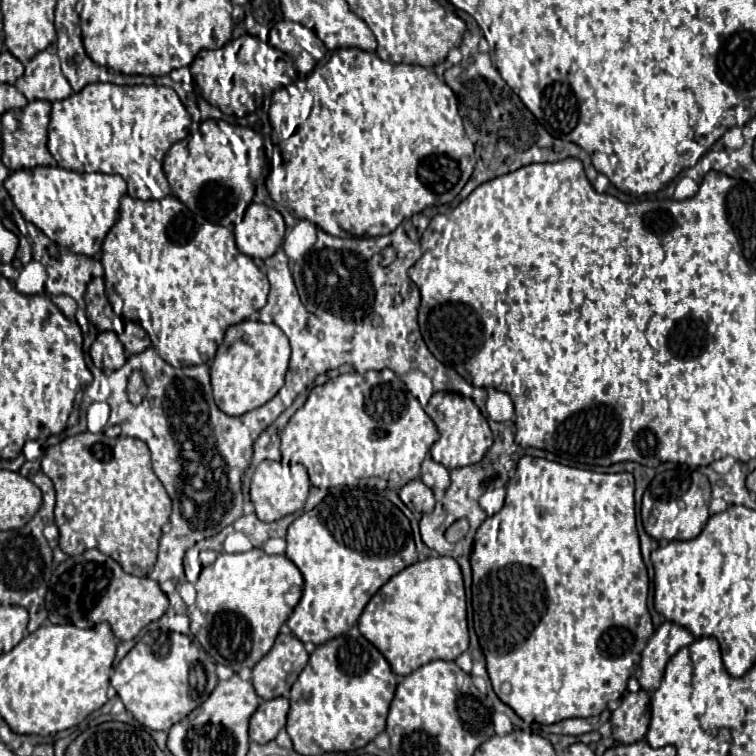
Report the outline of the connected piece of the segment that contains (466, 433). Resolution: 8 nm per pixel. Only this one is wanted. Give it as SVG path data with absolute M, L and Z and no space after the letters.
M436 392L426 406L426 414L434 420L440 432L440 440L432 446L430 454L448 470L480 462L492 446L492 432L488 428L488 420L482 416L480 408L472 402L472 398L452 392Z

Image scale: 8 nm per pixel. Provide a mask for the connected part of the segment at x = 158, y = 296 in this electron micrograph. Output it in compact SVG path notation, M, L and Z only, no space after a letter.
M124 196L120 200L120 218L106 234L101 253L104 282L112 288L108 291L113 293L111 306L114 313L124 322L140 324L148 332L150 347L156 348L156 352L174 368L212 362L228 326L256 318L258 310L266 304L268 278L250 256L244 256L236 248L233 232L192 214L174 196L146 202Z

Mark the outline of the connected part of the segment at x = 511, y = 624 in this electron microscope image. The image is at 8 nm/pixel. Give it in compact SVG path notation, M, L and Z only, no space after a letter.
M524 456L524 458L520 458L520 462L518 462L518 466L516 466L514 478L510 478L510 482L508 482L508 486L506 486L506 502L504 502L502 510L494 516L486 518L484 524L478 528L478 532L476 532L476 536L474 536L472 556L470 556L470 562L472 562L472 608L474 608L474 630L476 630L476 634L478 634L482 652L484 652L484 656L486 656L486 668L488 668L488 676L490 676L490 680L492 680L494 692L496 692L498 698L500 698L504 704L508 704L524 722L556 724L556 722L566 720L566 718L588 718L588 716L598 716L598 714L608 706L608 702L622 698L622 694L626 692L628 678L636 672L636 664L640 662L640 652L644 650L644 644L646 644L648 636L652 636L654 626L652 618L650 618L650 614L648 614L648 606L646 606L648 584L650 584L650 582L648 582L646 566L644 562L642 562L642 556L640 556L640 540L638 540L638 530L636 530L634 493L635 479L630 472L598 474L598 472L592 472L592 470L572 468L572 466L564 466L564 464L558 464L558 462L550 462L550 460L546 460L546 458Z

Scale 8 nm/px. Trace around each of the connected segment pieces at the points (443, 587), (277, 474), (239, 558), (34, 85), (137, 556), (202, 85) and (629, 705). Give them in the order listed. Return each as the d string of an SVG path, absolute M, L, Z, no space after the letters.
M436 556L420 560L396 576L392 576L366 604L358 628L366 640L370 640L390 662L392 672L408 676L412 670L432 660L456 660L468 650L468 624L466 624L466 596L460 566L450 556Z
M264 460L254 470L254 476L252 476L252 482L250 482L250 496L252 496L252 504L256 508L256 516L262 522L274 522L274 520L280 520L288 514L302 510L309 495L310 487L311 483L303 465L296 466L296 468L284 468L280 462Z
M232 532L226 536L222 542L222 552L214 551L218 553L218 558L214 564L202 568L196 582L196 600L192 606L188 606L190 632L194 638L198 638L200 646L214 662L224 666L230 664L234 672L240 672L242 668L252 668L264 654L268 654L280 632L280 626L288 620L302 596L304 578L292 560L286 556L266 554L262 548L250 544L242 532Z
M48 50L40 52L26 64L24 76L20 76L20 80L16 80L14 86L26 96L28 102L58 102L72 94L72 88L60 70L58 56Z
M104 432L74 434L46 450L42 470L56 488L56 526L60 530L60 548L68 556L76 556L88 548L98 548L106 556L112 556L128 574L146 576L154 568L158 540L162 536L162 526L170 518L172 502L152 470L150 450L142 440L128 436L108 438Z
M246 34L228 42L224 48L200 50L196 60L190 64L190 72L196 88L212 106L218 106L226 115L242 118L254 112L256 106L264 102L264 96L268 96L272 90L292 82L284 70L285 62L280 57L278 49Z
M640 690L636 694L628 692L620 706L612 712L610 724L612 724L612 736L616 742L632 744L646 736L650 722L650 696L646 690Z

